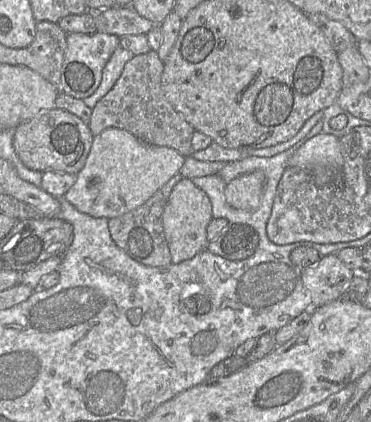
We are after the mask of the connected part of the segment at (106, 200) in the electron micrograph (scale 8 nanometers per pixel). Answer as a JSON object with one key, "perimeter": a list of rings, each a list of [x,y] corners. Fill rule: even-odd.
{"perimeter":[[[109,127],[93,136],[85,164],[64,198],[92,217],[117,217],[147,201],[180,171],[184,161],[173,148],[151,145],[124,129]]]}

